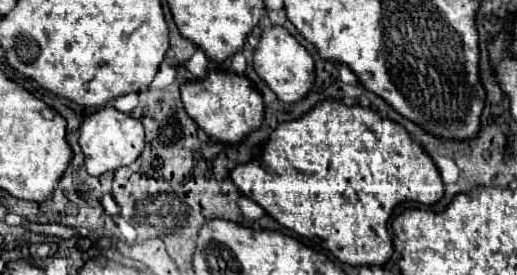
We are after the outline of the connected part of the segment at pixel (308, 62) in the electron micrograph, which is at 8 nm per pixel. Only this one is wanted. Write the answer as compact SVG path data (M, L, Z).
M270 26L268 30L262 32L260 44L254 52L254 70L268 84L268 88L278 96L278 100L286 104L294 104L302 100L310 92L316 80L314 60L308 54L308 50L300 46L298 40L280 26Z

